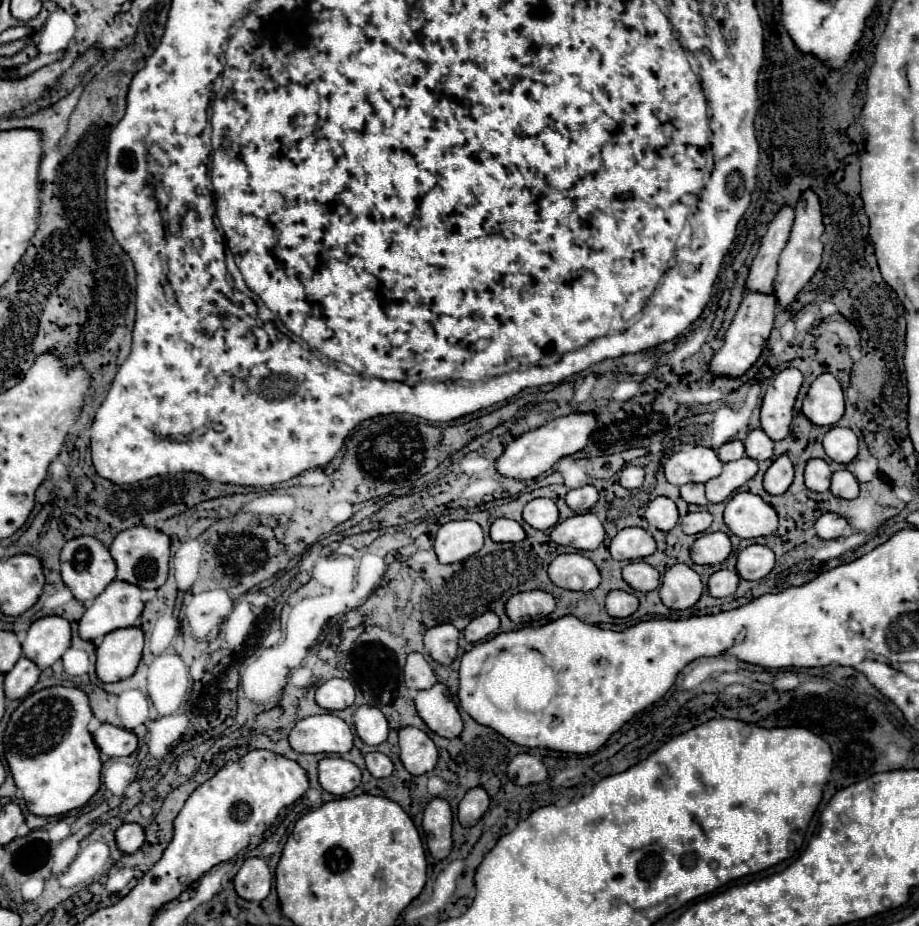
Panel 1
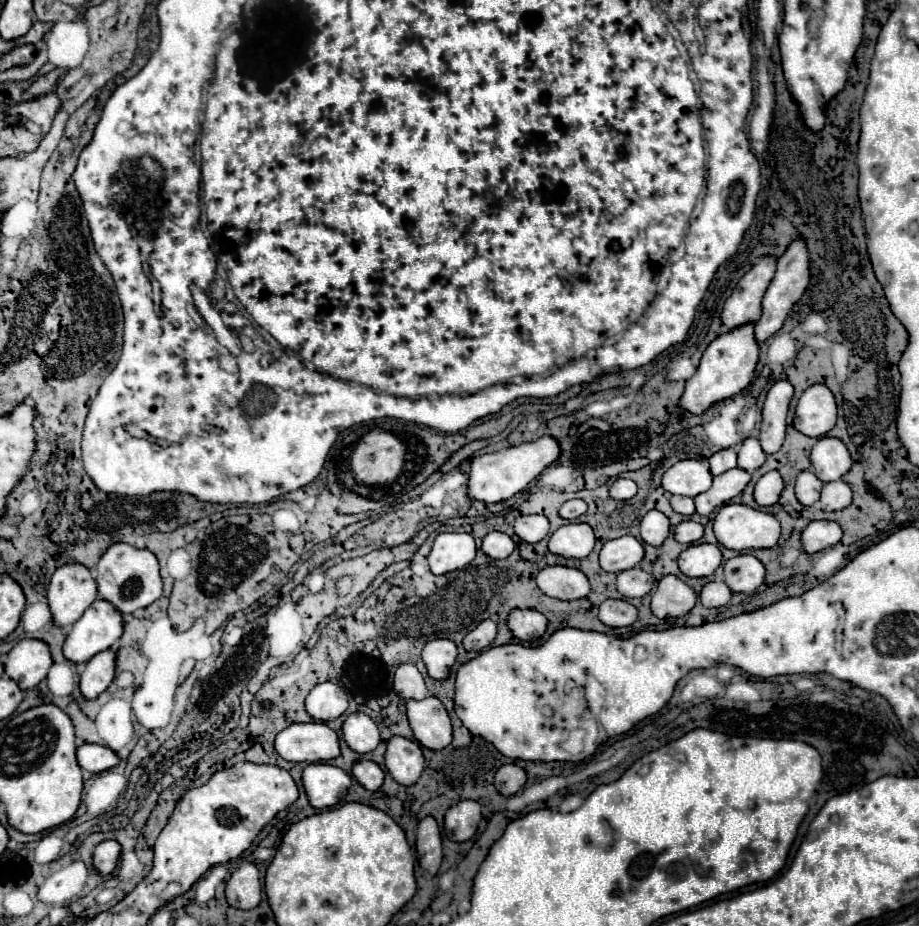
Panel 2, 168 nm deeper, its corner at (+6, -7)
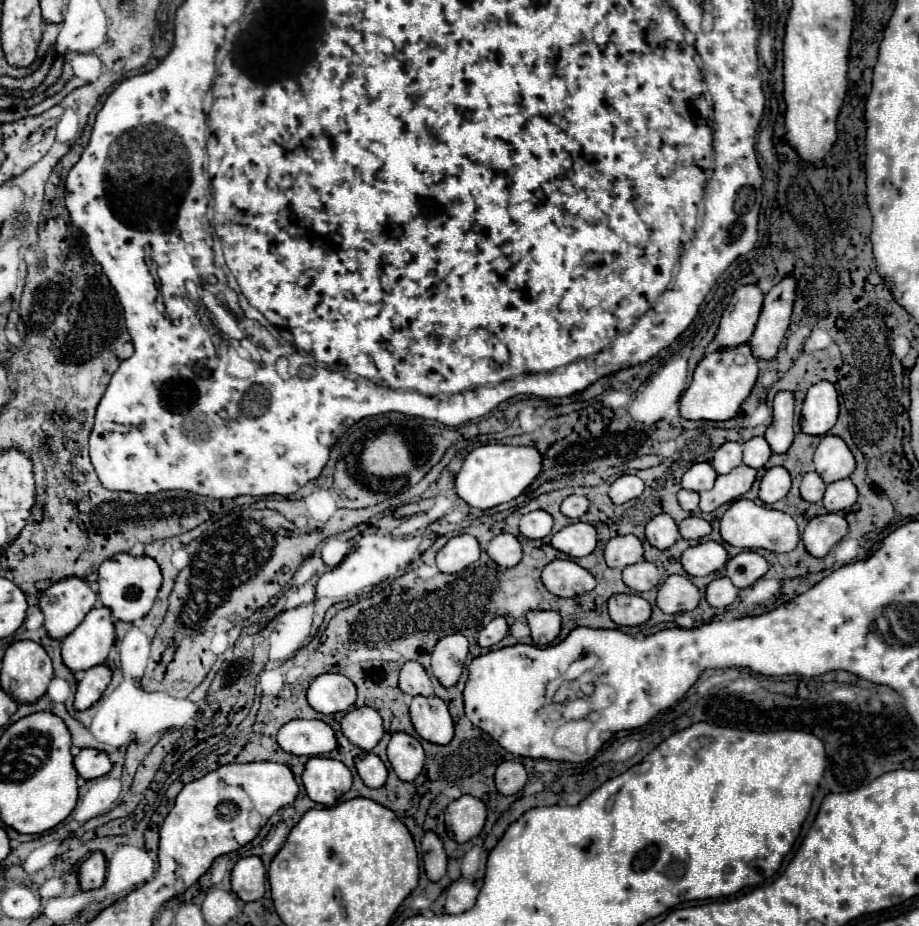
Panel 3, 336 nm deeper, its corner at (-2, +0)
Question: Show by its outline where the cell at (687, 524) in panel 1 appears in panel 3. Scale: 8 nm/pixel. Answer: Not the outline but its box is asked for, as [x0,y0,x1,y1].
[678,516,712,540]

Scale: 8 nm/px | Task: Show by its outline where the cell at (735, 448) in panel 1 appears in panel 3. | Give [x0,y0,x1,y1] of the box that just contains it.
[712,442,742,474]

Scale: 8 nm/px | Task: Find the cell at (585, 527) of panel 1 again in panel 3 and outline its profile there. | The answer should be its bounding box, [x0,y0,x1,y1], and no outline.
[552,522,596,558]

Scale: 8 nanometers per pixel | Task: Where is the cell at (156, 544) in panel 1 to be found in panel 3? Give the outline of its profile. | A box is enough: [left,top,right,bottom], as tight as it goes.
[98,554,162,622]

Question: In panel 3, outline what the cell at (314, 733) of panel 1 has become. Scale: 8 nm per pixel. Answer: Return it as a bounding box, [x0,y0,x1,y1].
[278,720,336,756]

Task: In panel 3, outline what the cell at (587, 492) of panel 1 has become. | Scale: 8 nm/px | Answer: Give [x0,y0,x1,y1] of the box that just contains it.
[562,496,588,518]

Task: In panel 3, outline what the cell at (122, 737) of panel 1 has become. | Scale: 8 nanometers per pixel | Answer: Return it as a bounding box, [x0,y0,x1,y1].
[74,748,112,780]

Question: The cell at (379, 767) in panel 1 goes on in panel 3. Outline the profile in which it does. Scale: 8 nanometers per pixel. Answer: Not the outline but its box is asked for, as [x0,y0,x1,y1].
[354,752,388,788]

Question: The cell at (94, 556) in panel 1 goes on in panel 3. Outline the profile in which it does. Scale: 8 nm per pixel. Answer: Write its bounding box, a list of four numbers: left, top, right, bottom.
[40,576,98,640]

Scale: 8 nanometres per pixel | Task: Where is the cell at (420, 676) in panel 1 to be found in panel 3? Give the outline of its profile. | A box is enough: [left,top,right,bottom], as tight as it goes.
[400,660,432,696]

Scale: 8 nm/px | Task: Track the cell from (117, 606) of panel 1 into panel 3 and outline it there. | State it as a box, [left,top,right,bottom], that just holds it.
[62,608,114,672]

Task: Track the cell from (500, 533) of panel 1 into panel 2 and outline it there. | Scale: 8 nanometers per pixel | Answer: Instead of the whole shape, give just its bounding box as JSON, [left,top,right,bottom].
[482,531,514,559]

